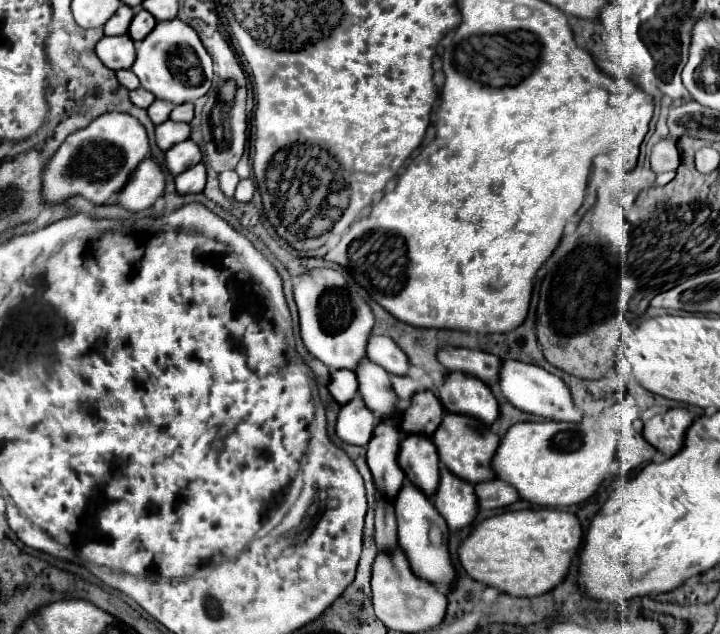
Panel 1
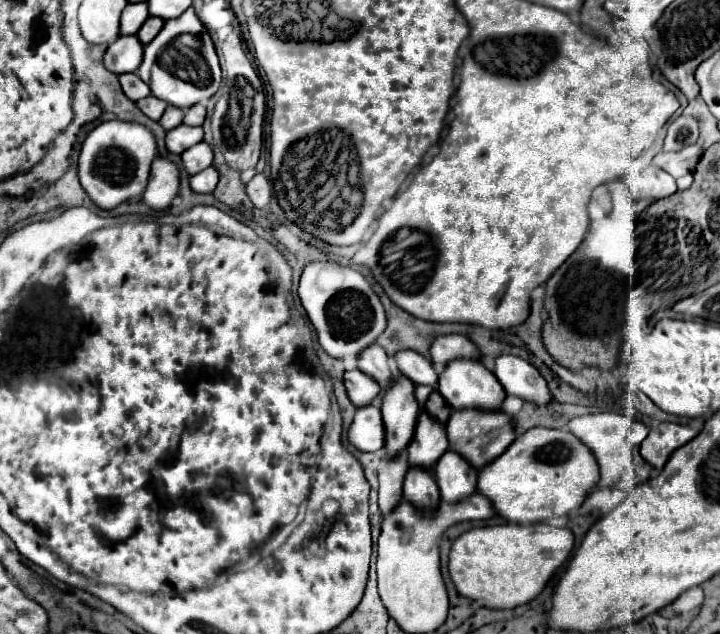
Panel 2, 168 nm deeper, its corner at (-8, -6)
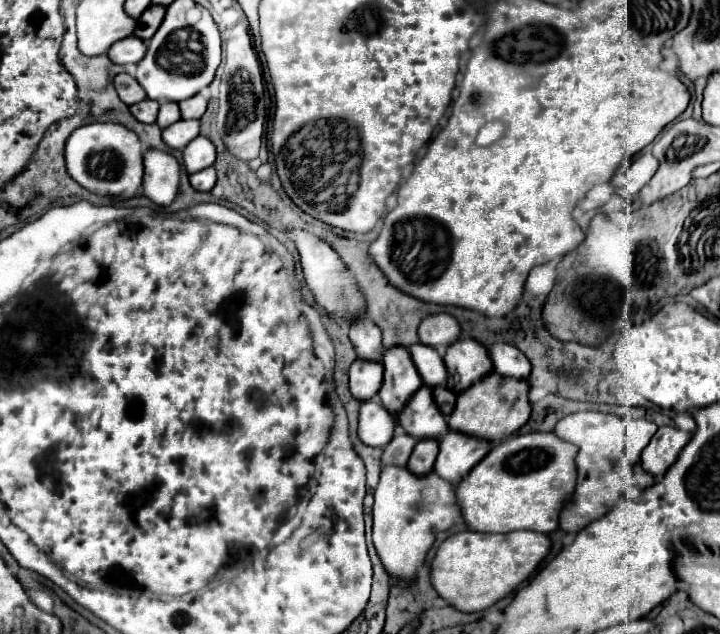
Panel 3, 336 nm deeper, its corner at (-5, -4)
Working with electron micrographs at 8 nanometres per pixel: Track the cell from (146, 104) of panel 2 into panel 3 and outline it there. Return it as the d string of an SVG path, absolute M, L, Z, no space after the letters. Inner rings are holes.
M145 99L141 103L135 103L129 107L133 117L141 123L155 123L157 119L157 111L159 111L159 103L153 101L153 99Z

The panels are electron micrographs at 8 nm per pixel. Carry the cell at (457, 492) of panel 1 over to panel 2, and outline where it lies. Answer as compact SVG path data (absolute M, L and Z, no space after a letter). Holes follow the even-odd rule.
M448 449L436 461L434 477L440 487L440 497L448 503L456 503L476 491L478 471L472 469L472 465L462 455L456 455L456 451Z

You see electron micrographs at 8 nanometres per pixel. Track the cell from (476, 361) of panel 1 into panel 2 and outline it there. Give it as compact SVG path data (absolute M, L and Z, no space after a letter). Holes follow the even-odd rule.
M450 333L450 335L440 335L432 341L430 345L430 359L434 363L442 363L446 365L448 361L452 359L458 359L458 357L470 357L470 359L478 359L480 353L476 349L476 345L460 335L460 333Z

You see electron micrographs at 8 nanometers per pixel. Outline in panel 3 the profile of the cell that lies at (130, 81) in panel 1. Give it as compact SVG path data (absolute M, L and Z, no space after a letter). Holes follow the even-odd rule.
M119 73L115 77L115 89L121 97L123 103L127 105L133 105L133 103L139 103L147 97L147 93L141 89L141 85L135 81L135 77L127 75L127 73Z

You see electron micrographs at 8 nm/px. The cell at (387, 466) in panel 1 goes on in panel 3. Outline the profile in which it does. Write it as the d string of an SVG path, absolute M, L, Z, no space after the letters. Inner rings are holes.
M393 347L385 351L383 357L383 385L379 389L379 397L383 407L397 417L403 405L423 387L423 381L411 361L411 355L405 347Z

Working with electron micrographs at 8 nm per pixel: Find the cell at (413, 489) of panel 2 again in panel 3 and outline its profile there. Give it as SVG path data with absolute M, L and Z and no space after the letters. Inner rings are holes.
M419 441L409 457L407 469L417 477L429 475L433 471L437 453L439 453L439 441Z

